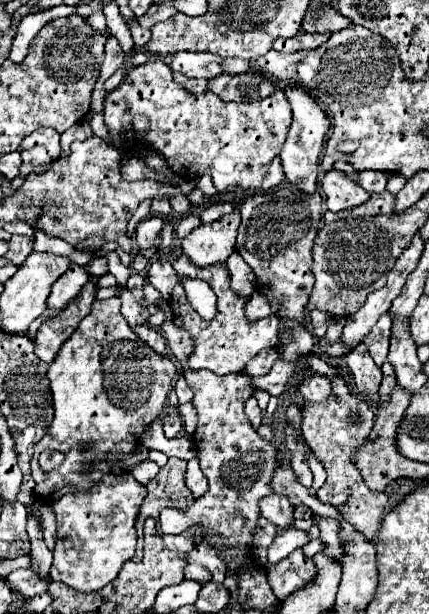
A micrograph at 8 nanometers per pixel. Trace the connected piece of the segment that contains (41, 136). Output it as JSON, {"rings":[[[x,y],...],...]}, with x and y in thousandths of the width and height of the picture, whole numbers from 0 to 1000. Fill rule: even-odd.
{"rings":[[[89,210],[89,213],[79,213],[75,220],[65,220],[51,230],[47,243],[65,244],[84,236],[103,236],[121,259],[135,259],[140,249],[145,249],[140,246],[140,217],[126,213],[126,210]]]}

